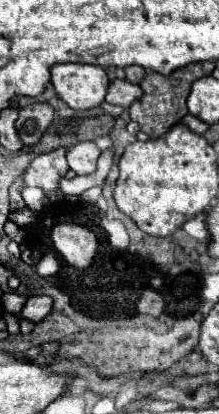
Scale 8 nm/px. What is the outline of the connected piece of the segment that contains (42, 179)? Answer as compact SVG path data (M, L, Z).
M58 148L48 154L38 154L24 172L24 186L38 186L44 190L50 202L62 200L58 196L58 180L68 172L66 150Z

